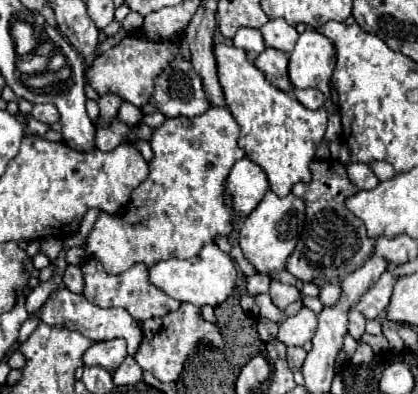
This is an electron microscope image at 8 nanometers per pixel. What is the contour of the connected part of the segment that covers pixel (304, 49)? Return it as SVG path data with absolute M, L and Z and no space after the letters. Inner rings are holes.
M307 28L293 52L289 54L289 82L293 88L317 88L325 96L324 107L333 112L329 78L335 68L335 50L329 38L319 34L315 28Z

